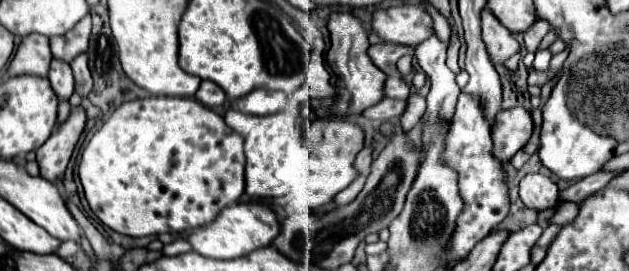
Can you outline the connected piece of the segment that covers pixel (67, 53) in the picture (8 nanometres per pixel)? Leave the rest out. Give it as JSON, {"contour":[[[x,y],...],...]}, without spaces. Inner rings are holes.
{"contour":[[[82,19],[80,23],[76,23],[72,31],[68,31],[68,35],[50,39],[52,55],[58,61],[70,63],[76,55],[82,55],[88,51],[88,37],[90,37],[90,19]]]}

